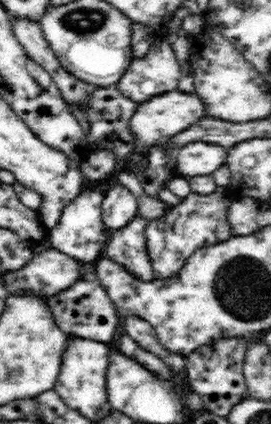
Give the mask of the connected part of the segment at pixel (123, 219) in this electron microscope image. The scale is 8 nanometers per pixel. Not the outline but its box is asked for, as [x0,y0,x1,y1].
[101,184,138,232]

